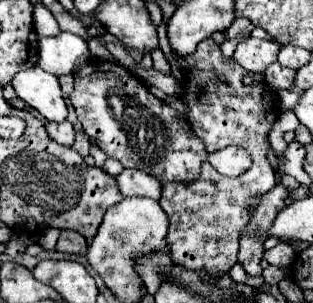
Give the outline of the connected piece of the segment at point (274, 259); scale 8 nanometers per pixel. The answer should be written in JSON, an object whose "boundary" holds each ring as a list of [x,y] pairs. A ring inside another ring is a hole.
{"boundary":[[[279,241],[273,249],[265,251],[265,259],[269,261],[269,265],[279,265],[279,267],[287,267],[293,263],[295,259],[295,251],[289,243],[285,241]]]}

